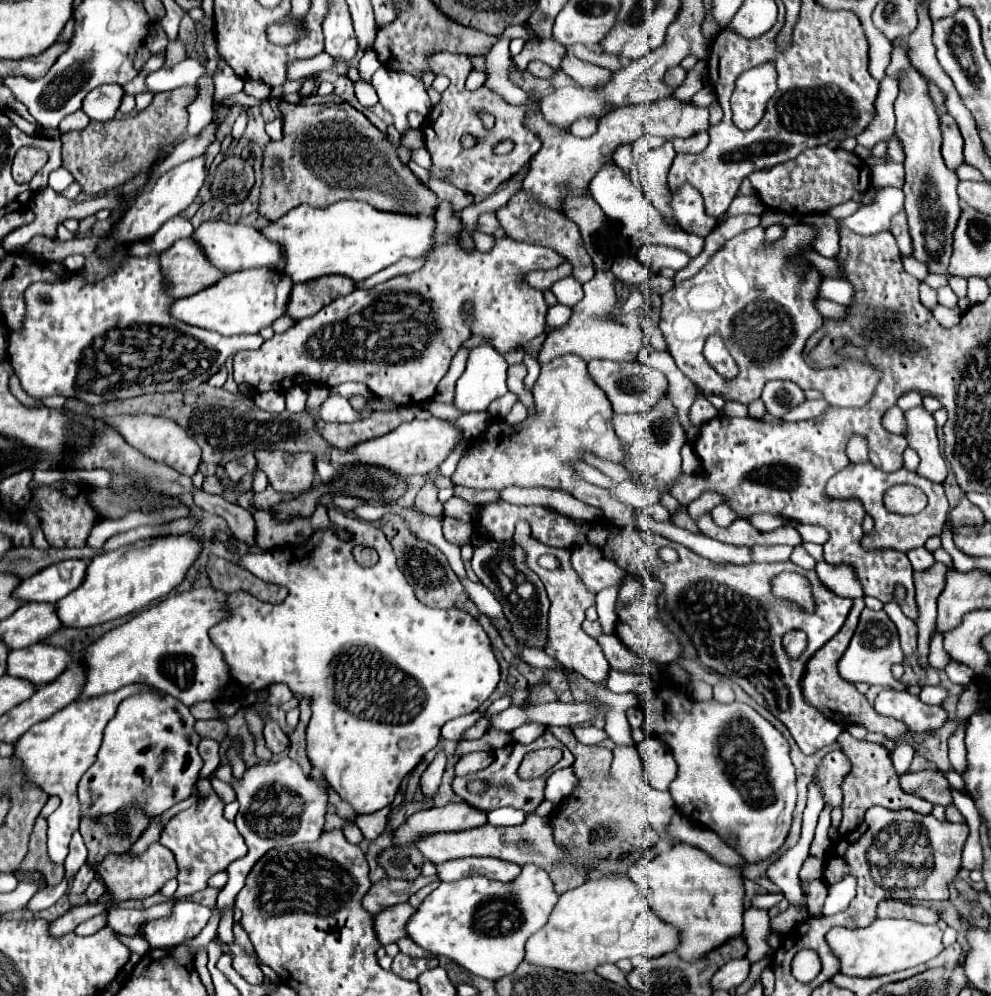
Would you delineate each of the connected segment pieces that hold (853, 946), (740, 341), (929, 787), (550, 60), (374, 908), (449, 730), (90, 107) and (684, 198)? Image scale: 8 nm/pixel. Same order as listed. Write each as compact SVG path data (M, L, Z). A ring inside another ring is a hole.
M874 920L866 928L850 930L836 926L826 934L826 942L834 956L840 960L840 974L856 978L874 978L892 974L904 968L912 968L928 962L942 952L942 930L936 924L916 924L910 920Z
M792 224L780 240L768 244L762 226L750 228L712 254L696 276L680 282L662 296L660 330L666 338L668 352L704 394L750 404L760 398L766 380L780 378L796 382L802 390L819 390L833 406L862 408L870 400L882 378L878 366L848 358L834 368L810 368L804 360L806 340L822 326L822 314L816 308L822 274L804 256L806 248L814 248L816 238L816 228ZM712 334L722 336L738 364L738 376L734 380L722 380L702 356L706 336Z
M922 770L922 772L906 772L900 776L900 786L904 792L914 794L932 804L948 806L952 802L950 786L940 770Z
M534 38L534 40L528 40L528 42L526 42L524 50L522 50L518 56L514 56L514 66L516 66L516 70L518 70L520 74L524 74L528 62L534 60L534 58L538 58L538 60L546 62L548 66L552 66L554 70L560 70L562 60L564 60L564 56L568 56L568 54L570 54L570 50L564 48L562 44L554 42L554 40Z
M418 876L416 880L390 880L382 878L372 884L372 888L366 892L362 906L371 914L377 914L382 908L394 906L398 902L406 902L414 892L418 892L422 886L440 880L438 876Z
M472 712L472 714L466 714L466 716L462 716L462 718L456 718L456 720L450 720L450 722L446 722L444 726L442 726L442 738L446 738L446 740L460 740L460 736L462 736L462 732L466 730L466 728L470 728L476 720L480 718L480 714L478 712Z
M104 84L94 88L82 100L82 112L94 122L108 122L114 118L120 100L122 100L122 86L118 84Z
M688 184L672 194L672 208L674 208L676 220L680 222L680 226L686 232L692 232L698 236L708 236L712 232L712 228L716 226L716 220L706 216L706 212L704 212L700 192Z

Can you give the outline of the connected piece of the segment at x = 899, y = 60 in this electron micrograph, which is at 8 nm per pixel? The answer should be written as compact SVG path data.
M894 40L892 46L894 46L892 60L886 68L886 76L898 80L898 72L902 72L902 68L910 68L910 60L906 56L906 42L904 40Z

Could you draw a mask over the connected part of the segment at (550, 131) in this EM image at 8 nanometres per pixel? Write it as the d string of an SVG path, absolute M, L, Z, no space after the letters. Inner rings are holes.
M670 96L670 100L656 100L654 104L630 104L626 108L618 108L602 116L602 120L598 122L596 134L588 138L576 138L570 132L558 132L558 128L550 128L550 124L546 124L540 110L530 110L524 118L524 126L530 128L530 132L534 132L542 140L542 148L532 158L530 172L524 178L522 186L532 196L536 196L542 204L554 210L562 210L560 208L562 198L568 192L574 192L574 194L584 192L590 180L594 178L594 174L600 170L600 166L612 160L612 152L618 144L626 144L626 142L632 144L644 134L664 136L664 138L668 136L688 138L700 130L708 130L708 110L694 108L690 100L682 102L676 96ZM562 186L568 186L568 190L564 190Z

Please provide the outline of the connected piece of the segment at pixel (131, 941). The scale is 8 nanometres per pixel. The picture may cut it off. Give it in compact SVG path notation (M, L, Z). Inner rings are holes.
M118 936L120 938L120 942L122 944L126 944L128 948L130 948L130 952L136 952L136 954L146 954L148 950L150 950L150 946L148 946L148 942L144 940L144 938L140 938L140 936L132 936L132 938L124 938L124 936Z

